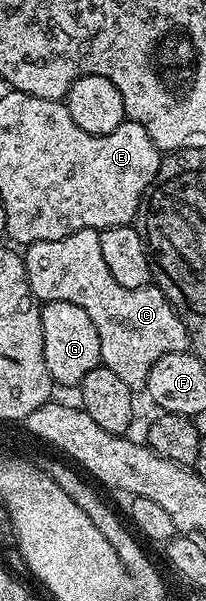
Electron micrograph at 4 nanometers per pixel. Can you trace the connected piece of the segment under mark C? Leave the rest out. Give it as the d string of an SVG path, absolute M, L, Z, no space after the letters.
M82 229L58 241L29 243L23 248L22 258L28 284L37 300L70 301L70 305L86 309L90 321L94 321L94 329L98 329L102 366L115 373L133 393L147 388L150 369L154 369L158 357L189 350L188 330L159 287L122 289L122 285L114 281L102 258L100 232Z

